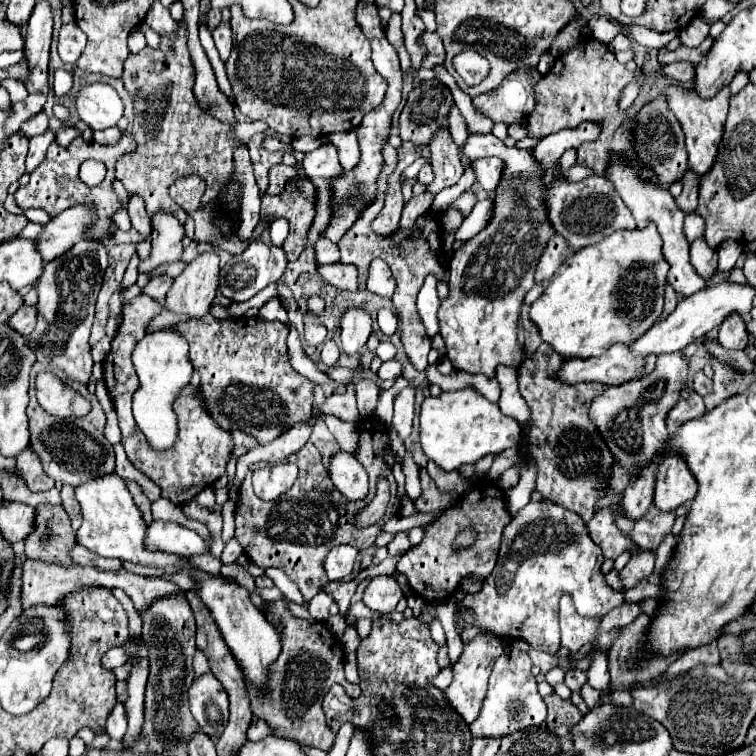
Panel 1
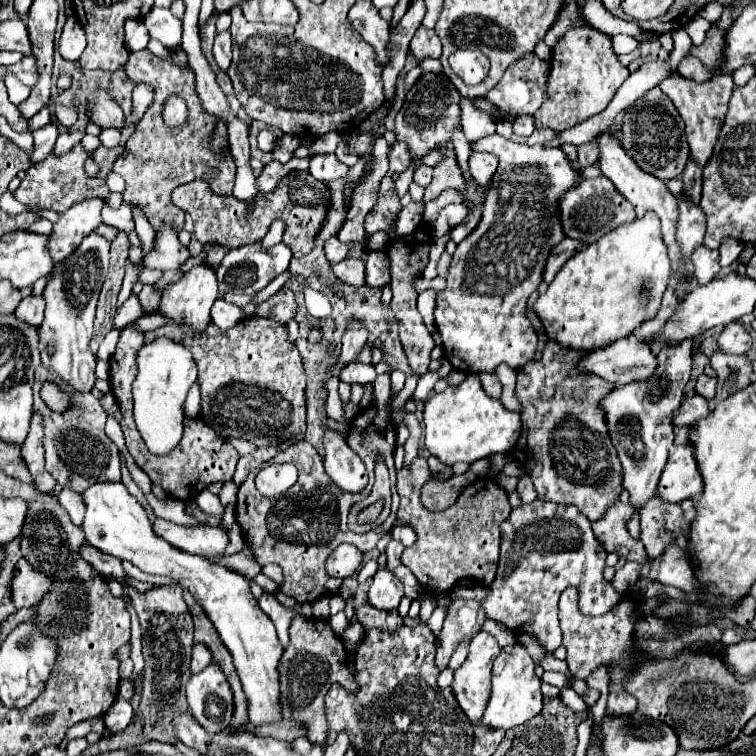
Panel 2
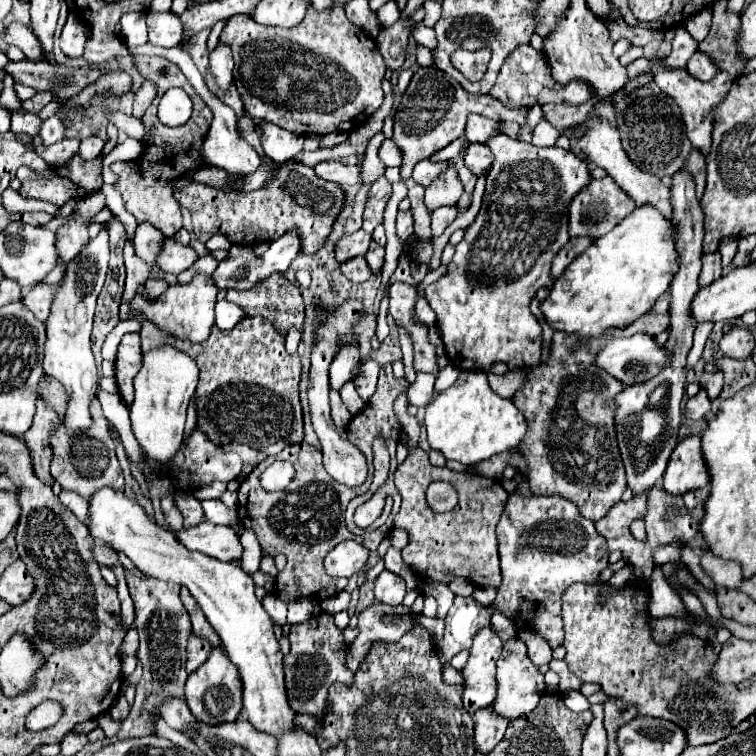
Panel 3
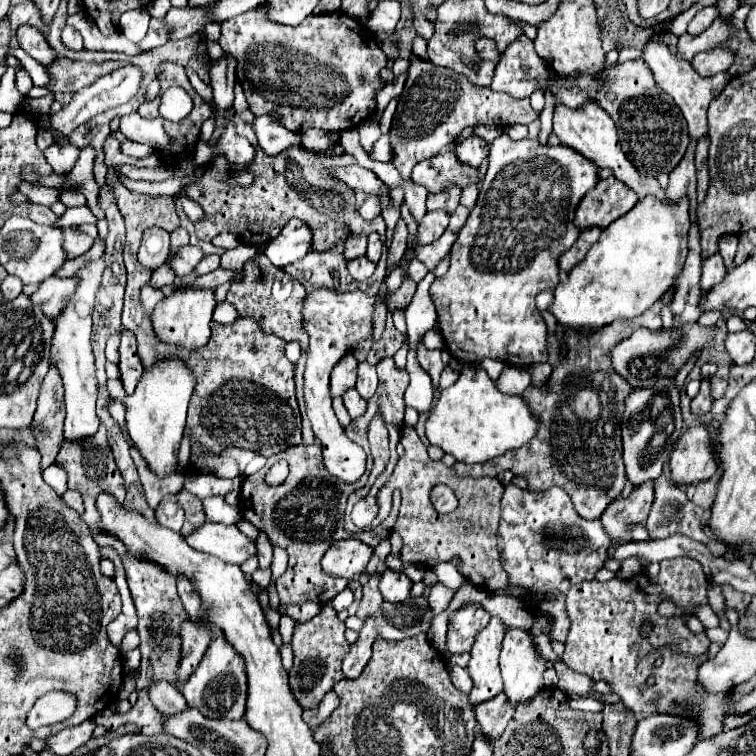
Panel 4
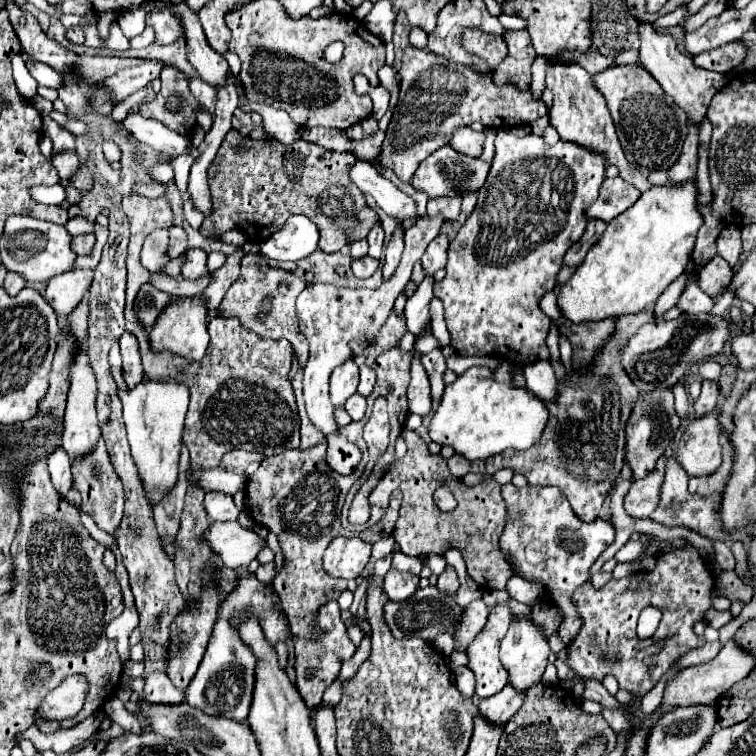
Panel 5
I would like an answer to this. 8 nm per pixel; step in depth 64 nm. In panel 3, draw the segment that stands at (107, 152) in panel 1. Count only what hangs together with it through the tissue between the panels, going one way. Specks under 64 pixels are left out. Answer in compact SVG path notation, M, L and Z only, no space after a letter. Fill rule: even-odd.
M144 81L141 87L135 92L132 111L133 116L141 119L156 96L157 86L150 81ZM78 154L70 158L68 164L64 166L50 166L48 170L40 172L40 178L28 178L22 182L22 188L18 190L20 196L24 198L36 198L36 200L46 200L58 208L62 208L68 200L80 200L86 198L102 188L102 154L96 156L90 162L84 162Z

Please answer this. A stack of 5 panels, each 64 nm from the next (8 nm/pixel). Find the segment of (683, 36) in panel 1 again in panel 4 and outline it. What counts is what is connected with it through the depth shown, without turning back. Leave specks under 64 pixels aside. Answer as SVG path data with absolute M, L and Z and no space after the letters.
M706 6L706 8L700 10L700 12L692 18L692 22L688 24L688 34L692 34L692 36L702 34L702 32L716 20L716 16L718 16L718 10L716 10L714 6Z

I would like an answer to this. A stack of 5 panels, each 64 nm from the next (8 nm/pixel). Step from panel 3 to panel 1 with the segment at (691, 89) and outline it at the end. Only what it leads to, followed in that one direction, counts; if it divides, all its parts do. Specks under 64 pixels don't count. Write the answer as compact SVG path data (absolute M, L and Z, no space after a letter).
M670 86L668 88L668 104L670 104L670 110L674 112L674 116L678 118L680 126L682 126L682 132L686 136L686 150L688 150L688 166L690 170L702 178L712 166L714 166L714 160L716 160L716 154L718 154L718 144L722 140L722 132L724 132L724 122L726 122L726 116L728 116L728 100L730 100L730 90L728 88L722 88L714 98L710 100L700 100L700 96L694 96L696 92L690 90L682 90L682 88L676 88L676 86Z

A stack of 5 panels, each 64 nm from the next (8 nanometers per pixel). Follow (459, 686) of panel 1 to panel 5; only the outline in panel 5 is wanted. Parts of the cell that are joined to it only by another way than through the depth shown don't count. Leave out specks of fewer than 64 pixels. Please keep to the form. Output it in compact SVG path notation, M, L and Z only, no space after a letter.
M496 606L484 630L474 638L474 642L468 646L466 654L470 658L468 668L476 676L476 696L488 698L498 694L506 686L504 668L500 668L500 640L504 638L506 630L510 626L510 612L506 606Z

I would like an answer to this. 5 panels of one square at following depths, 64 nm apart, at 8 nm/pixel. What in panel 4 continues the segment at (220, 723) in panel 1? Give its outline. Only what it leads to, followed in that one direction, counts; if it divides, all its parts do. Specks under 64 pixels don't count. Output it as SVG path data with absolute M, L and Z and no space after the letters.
M218 636L210 642L210 648L200 662L200 666L194 670L194 674L182 684L182 694L190 708L200 710L202 716L208 718L228 718L228 720L240 720L246 712L246 672L244 672L244 660L232 652L232 646L224 642L224 636Z

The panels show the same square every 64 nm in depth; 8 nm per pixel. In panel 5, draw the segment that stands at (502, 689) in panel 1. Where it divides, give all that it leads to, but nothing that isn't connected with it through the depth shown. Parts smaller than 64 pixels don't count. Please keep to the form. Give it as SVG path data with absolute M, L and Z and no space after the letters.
M526 618L514 620L500 646L500 662L508 672L508 684L520 694L528 692L532 686L536 686L542 680L544 668L548 664L548 654L550 654L548 638L542 634L542 630L538 630L532 620Z

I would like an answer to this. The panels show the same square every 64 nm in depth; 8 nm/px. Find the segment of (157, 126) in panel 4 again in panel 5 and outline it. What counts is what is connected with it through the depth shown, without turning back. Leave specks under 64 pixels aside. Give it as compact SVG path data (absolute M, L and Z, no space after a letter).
M130 112L124 118L124 128L140 144L146 144L168 156L180 156L192 150L190 136L180 136L178 132L170 132L170 128L166 128L162 122L142 118L138 112Z

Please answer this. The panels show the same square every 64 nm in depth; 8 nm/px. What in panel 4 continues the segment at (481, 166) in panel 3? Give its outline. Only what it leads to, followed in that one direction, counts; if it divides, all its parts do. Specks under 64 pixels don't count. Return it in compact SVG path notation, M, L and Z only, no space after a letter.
M468 136L464 142L458 144L456 156L462 164L468 164L472 168L480 168L484 158L488 156L488 144L478 136Z

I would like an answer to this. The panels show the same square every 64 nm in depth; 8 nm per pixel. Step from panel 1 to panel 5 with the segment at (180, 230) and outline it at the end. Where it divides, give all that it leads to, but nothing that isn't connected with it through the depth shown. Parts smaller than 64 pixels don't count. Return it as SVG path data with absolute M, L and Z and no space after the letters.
M188 248L184 254L184 264L180 272L186 280L196 280L202 274L208 274L206 270L206 252L200 248Z

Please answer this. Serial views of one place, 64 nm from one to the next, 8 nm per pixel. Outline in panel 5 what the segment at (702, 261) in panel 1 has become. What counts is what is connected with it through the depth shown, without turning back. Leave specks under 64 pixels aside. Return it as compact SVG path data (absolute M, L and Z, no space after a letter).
M714 256L708 264L704 264L700 268L700 276L698 276L698 286L712 298L718 298L726 284L730 284L732 278L732 268L728 266L728 262L722 256Z

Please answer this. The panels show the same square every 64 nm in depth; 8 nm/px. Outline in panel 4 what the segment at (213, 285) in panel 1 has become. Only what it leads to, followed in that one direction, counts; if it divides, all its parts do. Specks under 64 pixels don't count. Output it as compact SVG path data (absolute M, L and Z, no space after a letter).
M198 286L176 288L168 296L164 296L160 304L156 304L150 320L160 342L196 350L196 348L202 348L210 340L210 322L212 322L214 306L216 306L216 298L214 298L212 288L198 288Z

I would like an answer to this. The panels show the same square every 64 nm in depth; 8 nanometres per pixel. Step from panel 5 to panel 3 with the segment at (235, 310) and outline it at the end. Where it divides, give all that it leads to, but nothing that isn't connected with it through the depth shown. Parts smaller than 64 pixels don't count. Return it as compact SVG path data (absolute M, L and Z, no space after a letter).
M284 274L270 276L264 284L252 288L252 292L228 290L226 300L238 304L248 316L264 316L272 320L282 334L290 326L302 330L304 324L304 302L300 290L286 280Z

